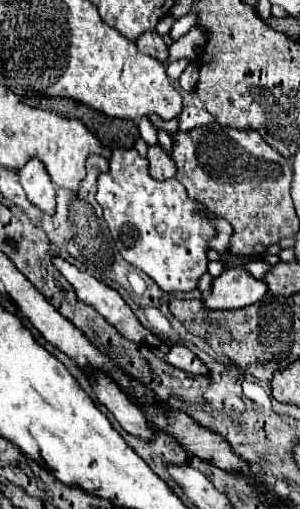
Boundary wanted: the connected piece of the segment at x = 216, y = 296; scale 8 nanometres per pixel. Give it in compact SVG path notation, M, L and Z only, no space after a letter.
M243 267L225 269L213 279L211 295L205 299L207 309L241 309L259 303L267 293L267 283L255 279Z

